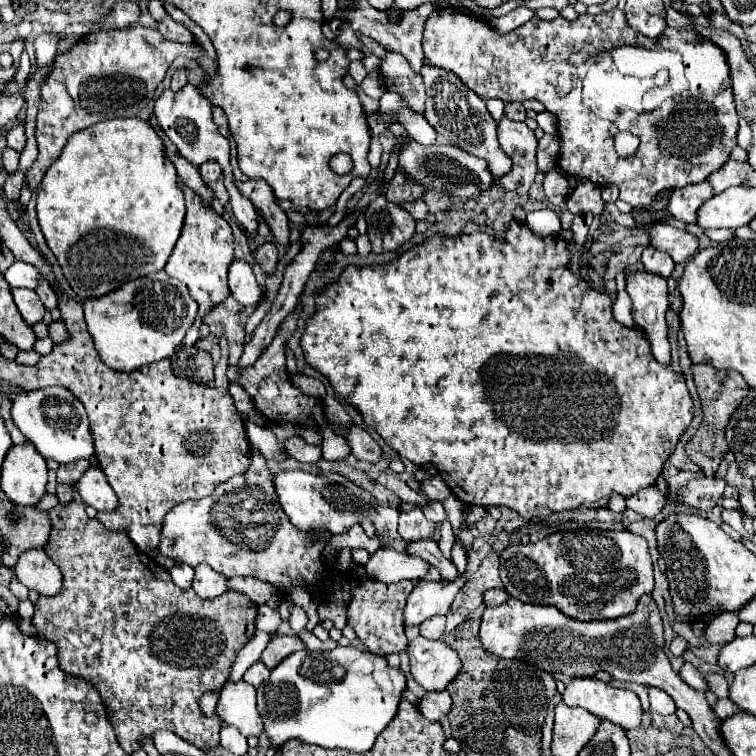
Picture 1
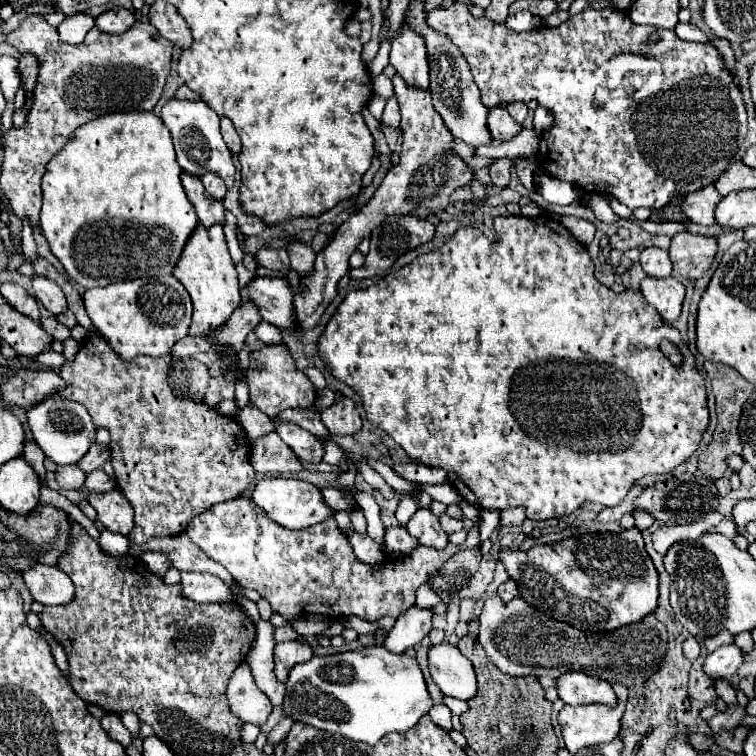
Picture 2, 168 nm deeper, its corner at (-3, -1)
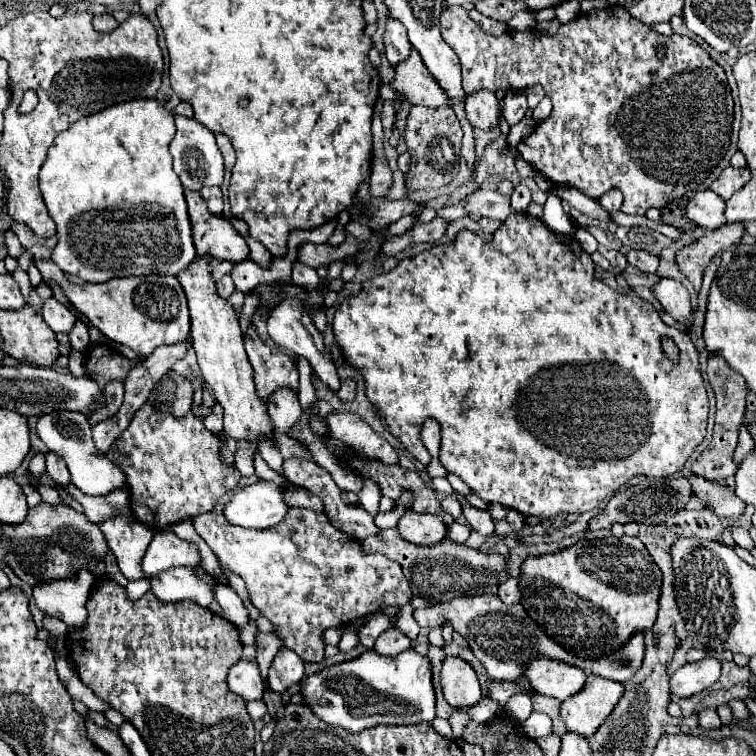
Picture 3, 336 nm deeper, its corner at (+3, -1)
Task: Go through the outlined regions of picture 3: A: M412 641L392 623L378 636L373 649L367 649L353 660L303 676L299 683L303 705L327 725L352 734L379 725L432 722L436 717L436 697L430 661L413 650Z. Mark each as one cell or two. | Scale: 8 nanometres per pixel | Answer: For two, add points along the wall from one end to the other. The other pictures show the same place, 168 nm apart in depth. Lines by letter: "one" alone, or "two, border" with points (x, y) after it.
A: two, border (410, 646), (408, 649), (395, 655), (382, 654), (372, 649)

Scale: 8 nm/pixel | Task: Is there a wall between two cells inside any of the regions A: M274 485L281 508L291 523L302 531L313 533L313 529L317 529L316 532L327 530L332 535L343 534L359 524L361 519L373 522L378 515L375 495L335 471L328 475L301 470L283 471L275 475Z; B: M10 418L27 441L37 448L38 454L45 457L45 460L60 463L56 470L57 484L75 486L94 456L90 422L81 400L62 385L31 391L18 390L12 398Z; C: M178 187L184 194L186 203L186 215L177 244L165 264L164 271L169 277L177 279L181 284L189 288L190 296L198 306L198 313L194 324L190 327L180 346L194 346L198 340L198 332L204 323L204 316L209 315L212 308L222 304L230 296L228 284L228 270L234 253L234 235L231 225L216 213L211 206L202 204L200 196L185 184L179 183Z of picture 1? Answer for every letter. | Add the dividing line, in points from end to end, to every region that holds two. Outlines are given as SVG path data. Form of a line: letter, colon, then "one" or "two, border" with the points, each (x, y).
A: one
B: two, border (91, 459), (81, 458), (60, 464)
C: one

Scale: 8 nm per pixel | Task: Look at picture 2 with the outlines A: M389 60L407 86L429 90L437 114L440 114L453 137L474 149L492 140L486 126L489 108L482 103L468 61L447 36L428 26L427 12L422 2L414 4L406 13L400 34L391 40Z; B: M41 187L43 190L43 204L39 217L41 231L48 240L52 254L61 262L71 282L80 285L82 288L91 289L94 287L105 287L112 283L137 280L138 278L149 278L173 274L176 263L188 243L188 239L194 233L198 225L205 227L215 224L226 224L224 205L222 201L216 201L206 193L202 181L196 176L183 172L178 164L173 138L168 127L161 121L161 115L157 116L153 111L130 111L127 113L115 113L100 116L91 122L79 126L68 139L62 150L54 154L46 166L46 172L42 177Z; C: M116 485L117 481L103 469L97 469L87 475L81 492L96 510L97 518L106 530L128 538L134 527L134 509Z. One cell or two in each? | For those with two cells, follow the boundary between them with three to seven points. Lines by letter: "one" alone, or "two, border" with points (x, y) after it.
A: two, border (405, 23), (419, 33), (423, 40), (428, 62), (429, 89)
B: two, border (183, 172), (180, 175), (181, 185), (187, 200), (195, 210), (200, 224)
C: two, border (117, 488), (104, 492), (91, 491), (86, 496), (87, 498)

